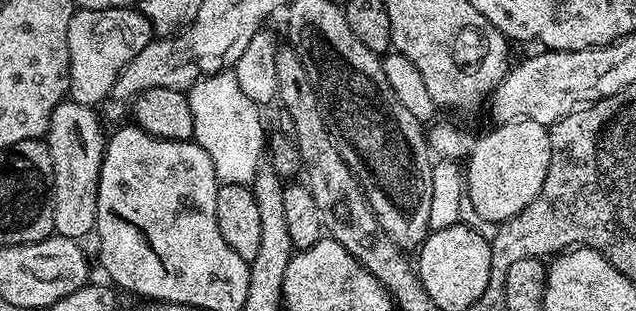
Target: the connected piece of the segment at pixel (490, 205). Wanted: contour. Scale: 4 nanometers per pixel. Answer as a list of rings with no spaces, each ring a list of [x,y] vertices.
[[[523,119],[493,129],[474,141],[465,164],[465,194],[482,219],[502,224],[540,194],[552,156],[551,134],[546,125]]]

